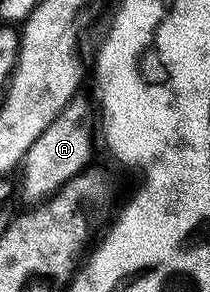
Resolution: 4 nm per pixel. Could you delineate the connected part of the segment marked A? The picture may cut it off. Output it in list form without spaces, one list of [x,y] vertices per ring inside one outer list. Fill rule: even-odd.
[[[81,97],[72,99],[66,107],[47,125],[47,129],[30,145],[25,154],[25,180],[19,183],[19,195],[26,199],[26,204],[36,205],[49,198],[64,183],[84,172],[90,166],[89,158],[93,155],[93,131],[89,126],[93,119],[89,116],[89,107]]]

